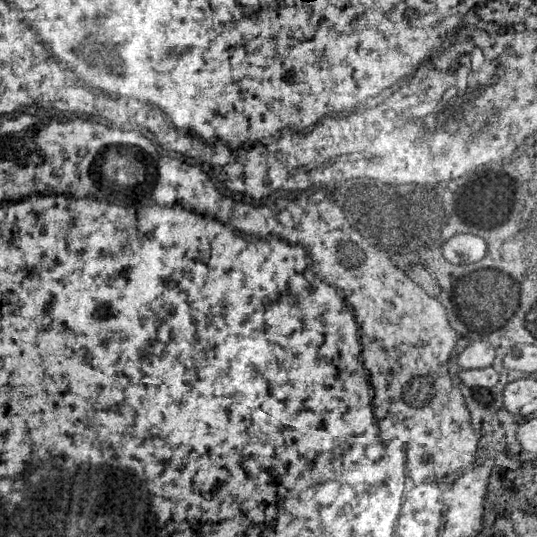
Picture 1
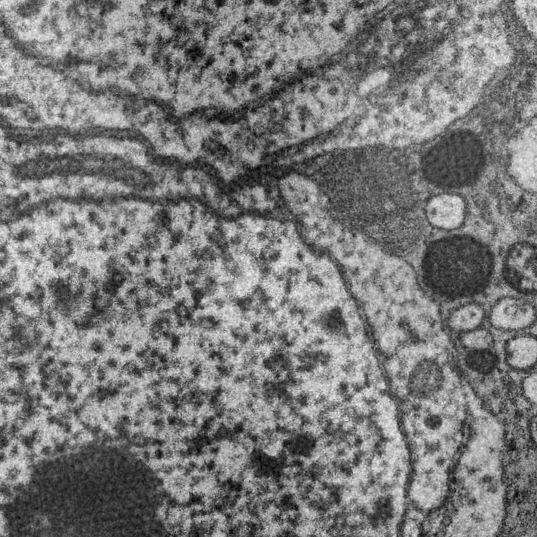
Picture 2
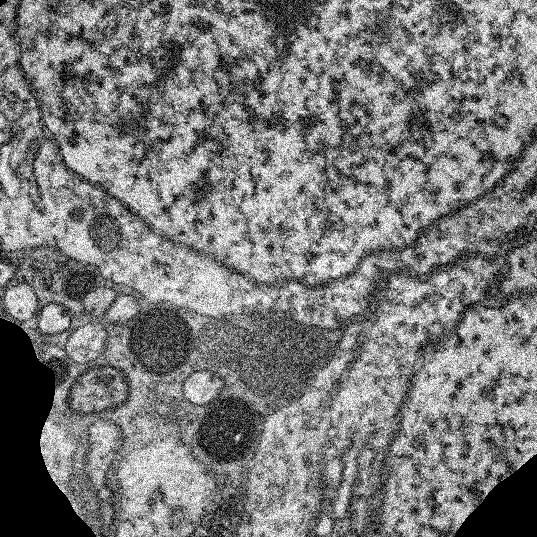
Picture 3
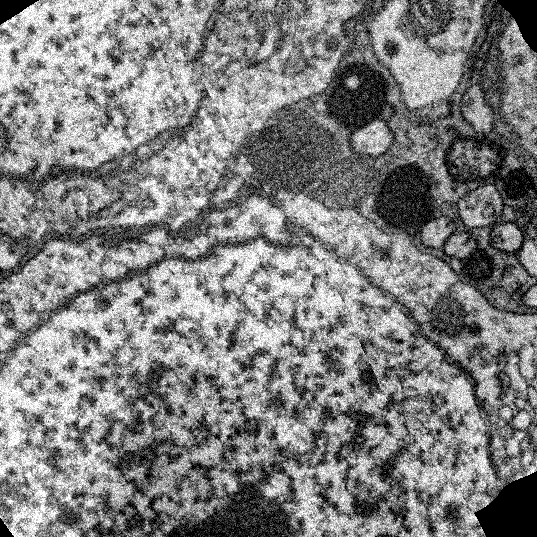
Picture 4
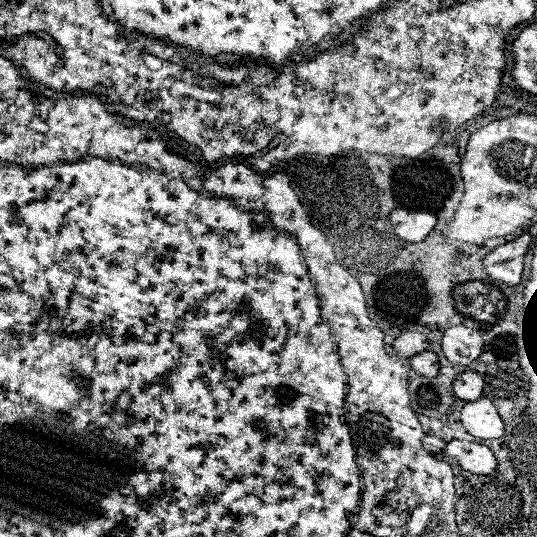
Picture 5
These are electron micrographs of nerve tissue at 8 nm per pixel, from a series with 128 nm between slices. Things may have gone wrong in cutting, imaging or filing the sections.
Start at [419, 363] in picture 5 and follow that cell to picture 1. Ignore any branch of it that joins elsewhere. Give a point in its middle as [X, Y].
[488, 378]

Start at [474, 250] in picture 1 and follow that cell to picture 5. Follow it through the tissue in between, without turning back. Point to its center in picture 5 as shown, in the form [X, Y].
[413, 226]

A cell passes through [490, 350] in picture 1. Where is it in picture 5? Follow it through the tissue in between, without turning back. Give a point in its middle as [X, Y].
[411, 343]

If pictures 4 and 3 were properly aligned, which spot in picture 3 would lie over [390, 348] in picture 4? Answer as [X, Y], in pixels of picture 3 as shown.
[152, 182]

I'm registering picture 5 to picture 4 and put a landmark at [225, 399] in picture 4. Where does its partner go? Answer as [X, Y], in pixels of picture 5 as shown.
[151, 329]

